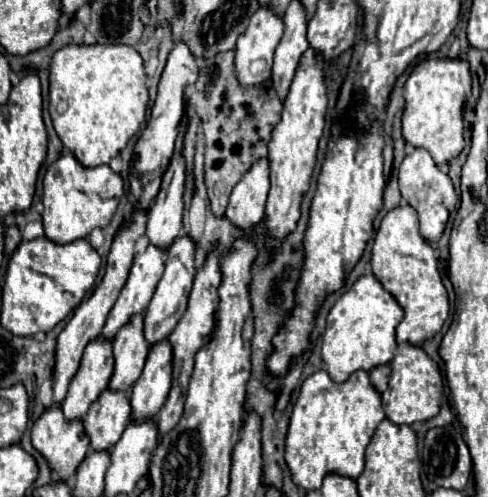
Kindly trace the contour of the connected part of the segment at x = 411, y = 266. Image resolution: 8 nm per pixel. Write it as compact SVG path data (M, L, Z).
M401 203L383 217L373 241L371 265L373 275L405 311L403 321L397 325L397 343L423 345L423 341L437 335L449 317L449 299L437 269L437 251L421 237L417 211L407 203Z

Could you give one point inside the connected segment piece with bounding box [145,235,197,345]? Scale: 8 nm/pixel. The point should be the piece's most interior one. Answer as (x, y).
(169, 302)

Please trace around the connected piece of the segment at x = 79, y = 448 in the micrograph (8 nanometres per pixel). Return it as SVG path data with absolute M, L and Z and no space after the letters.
M53 403L49 409L45 409L41 413L41 417L35 421L33 431L31 431L31 439L35 449L49 461L51 469L55 471L55 475L61 481L67 481L73 477L75 469L79 467L79 463L85 459L85 455L89 453L89 437L85 433L85 427L79 419L73 419L73 423L69 423L61 411L61 403Z

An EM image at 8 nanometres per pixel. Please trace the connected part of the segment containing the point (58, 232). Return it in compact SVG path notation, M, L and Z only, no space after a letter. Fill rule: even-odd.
M63 153L49 165L43 179L43 225L45 235L55 243L71 243L87 237L95 227L107 227L123 195L123 179L109 165L83 167L73 153Z

